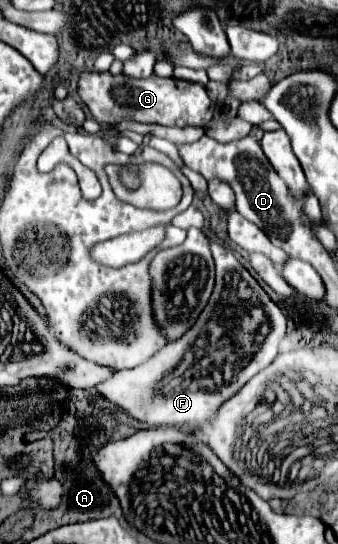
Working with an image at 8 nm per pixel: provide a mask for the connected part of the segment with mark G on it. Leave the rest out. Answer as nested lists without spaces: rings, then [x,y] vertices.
[[[82,72],[78,78],[78,96],[90,108],[100,124],[118,124],[122,120],[136,120],[160,126],[206,126],[214,114],[214,102],[208,98],[204,86],[194,82],[180,82],[176,78],[126,78],[106,72]]]

